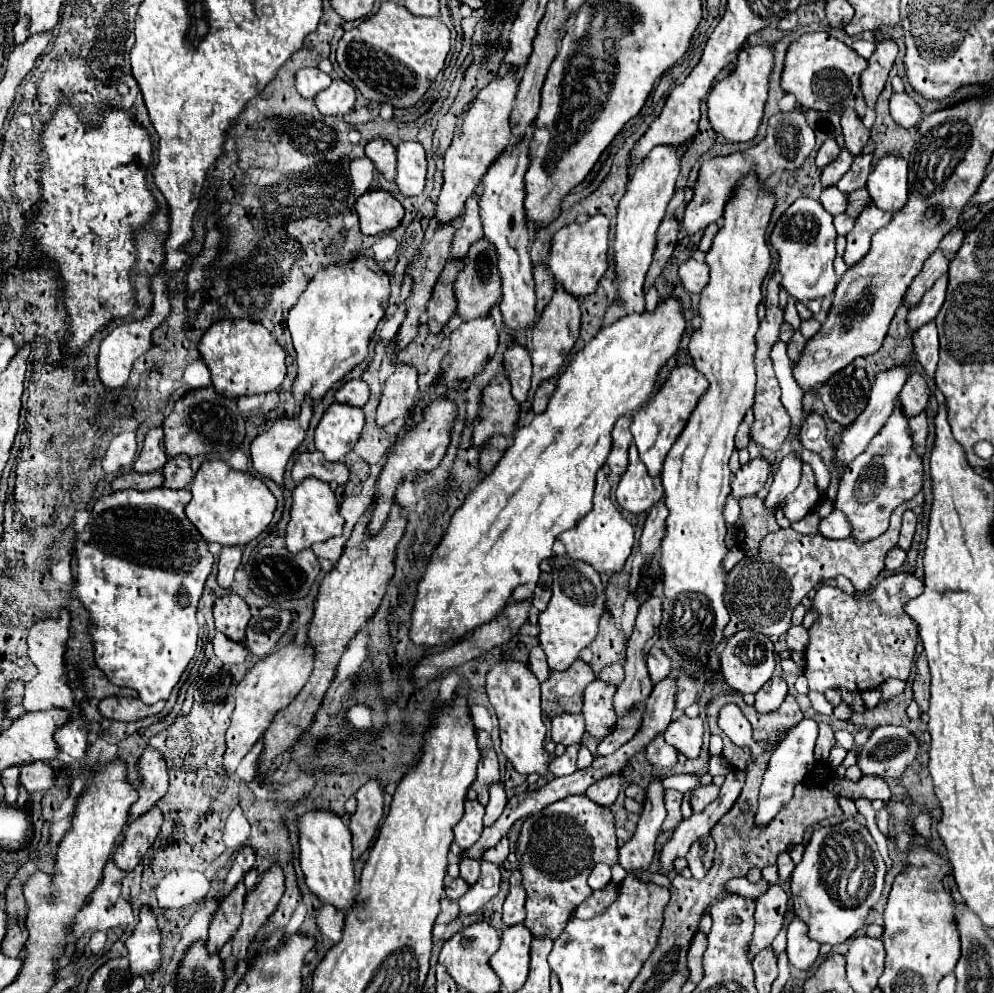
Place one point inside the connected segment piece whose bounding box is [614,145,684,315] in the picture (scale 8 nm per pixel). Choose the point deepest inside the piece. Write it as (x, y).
(640, 212)

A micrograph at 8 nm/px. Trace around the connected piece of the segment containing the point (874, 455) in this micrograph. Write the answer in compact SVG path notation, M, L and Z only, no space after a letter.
M896 405L880 433L870 441L868 449L846 467L834 507L848 515L852 523L852 537L864 543L888 529L892 511L904 501L910 501L922 489L922 479L922 457L914 449L908 417L904 415L902 407Z

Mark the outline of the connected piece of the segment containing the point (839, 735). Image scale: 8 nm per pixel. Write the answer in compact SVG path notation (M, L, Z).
M838 729L838 731L834 731L834 737L836 737L836 741L838 741L840 747L844 747L846 751L854 751L856 757L860 757L860 749L862 749L862 747L854 743L854 737L852 737L846 729Z

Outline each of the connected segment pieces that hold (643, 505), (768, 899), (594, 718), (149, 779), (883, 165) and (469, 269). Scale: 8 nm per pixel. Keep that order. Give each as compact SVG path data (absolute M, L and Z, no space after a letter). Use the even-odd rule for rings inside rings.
M630 445L628 467L624 475L620 475L620 483L616 489L618 505L632 513L646 513L662 495L664 489L660 477L648 477L636 447Z
M778 883L770 885L768 893L756 901L756 929L750 945L750 959L754 959L754 955L762 947L768 947L772 939L778 935L786 907L788 907L788 895Z
M600 679L592 681L584 691L582 715L586 719L586 731L596 739L604 739L614 729L616 723L616 713L612 707L614 693L616 687Z
M148 747L138 759L136 769L140 773L140 785L136 787L138 801L130 807L130 817L140 817L142 813L150 811L168 789L166 761L160 757L160 753L156 753L156 749Z
M884 155L868 175L872 201L886 211L900 209L908 201L908 163L900 155Z
M480 239L468 251L468 257L464 261L464 269L456 277L454 293L456 293L456 301L458 301L456 313L462 317L462 321L470 321L476 317L488 317L492 307L498 303L498 299L502 295L500 275L496 269L496 251L492 249L492 245L488 245L488 241Z

